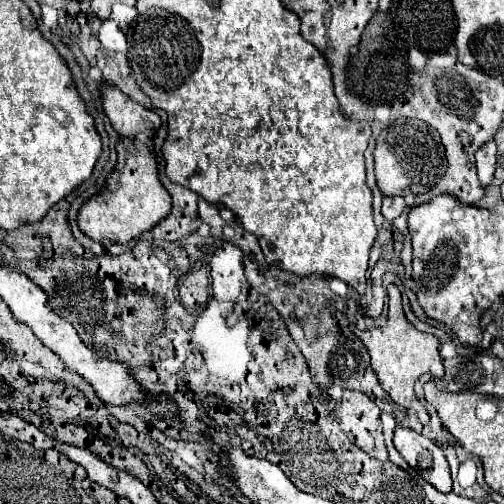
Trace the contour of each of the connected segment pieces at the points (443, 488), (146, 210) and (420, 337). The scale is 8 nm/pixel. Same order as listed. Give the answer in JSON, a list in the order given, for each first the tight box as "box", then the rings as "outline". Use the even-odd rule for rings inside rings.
[{"box":[394,426,452,494],"outline":[[[396,426],[394,446],[402,454],[402,458],[438,492],[444,492],[444,494],[452,492],[452,478],[450,478],[444,452],[430,438],[410,428]]]},{"box":[78,138,172,244],"outline":[[[120,138],[116,150],[118,164],[112,176],[108,178],[108,186],[98,196],[90,198],[78,212],[80,230],[100,244],[104,244],[106,240],[114,244],[128,244],[142,232],[152,230],[160,220],[164,220],[172,212],[172,200],[168,190],[160,182],[154,152],[138,140],[128,142],[126,138]]]},{"box":[356,284,444,422],"outline":[[[390,284],[390,310],[388,310],[388,322],[384,326],[378,328],[370,328],[370,330],[358,330],[356,334],[362,338],[364,346],[370,352],[372,358],[372,368],[378,374],[380,386],[388,392],[388,396],[400,404],[402,408],[416,412],[416,416],[420,418],[420,422],[428,422],[430,414],[424,408],[424,404],[420,404],[420,400],[416,398],[414,392],[414,384],[416,380],[426,374],[432,372],[434,376],[444,376],[444,364],[442,364],[442,356],[440,356],[440,342],[436,336],[426,334],[416,330],[404,316],[404,308],[402,308],[402,294],[398,290],[396,284]]]}]

